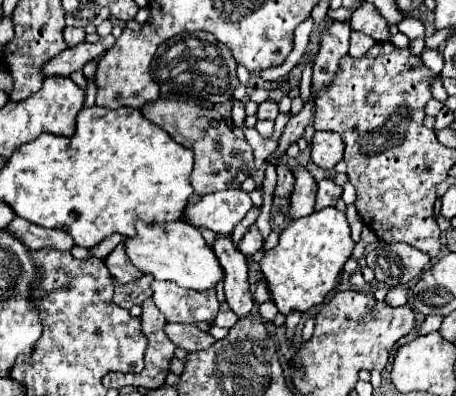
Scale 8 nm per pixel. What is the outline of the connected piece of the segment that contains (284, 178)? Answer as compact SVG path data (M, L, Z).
M278 165L276 171L278 171L278 185L276 185L274 195L276 197L282 197L282 199L288 199L290 193L292 193L292 187L294 187L294 177L290 173L290 167Z

